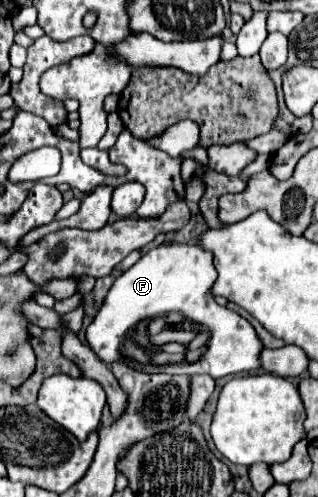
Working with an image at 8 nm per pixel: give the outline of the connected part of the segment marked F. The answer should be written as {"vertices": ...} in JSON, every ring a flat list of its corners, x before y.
{"vertices":[[171,244,171,246,157,246,151,248,147,254,139,258,127,272,123,272,109,288,97,316,87,326,85,338,89,348,99,356,101,362,125,362,143,372,161,372,153,364,133,364,125,356,125,340,127,334,143,320,165,318,169,312,177,312,183,318,203,326,209,330,207,352,193,364,171,364,173,374,209,374,215,380,237,374,237,372,251,372,261,368,261,350,263,342,259,340,255,328,237,312,219,306,215,298,209,294,213,282,217,280,217,270,213,266,211,252,197,248,195,244]]}

